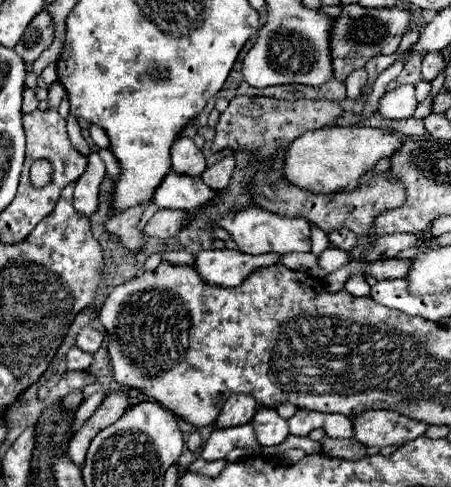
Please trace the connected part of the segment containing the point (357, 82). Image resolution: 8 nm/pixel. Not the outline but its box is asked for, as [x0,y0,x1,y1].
[345,69,367,99]

